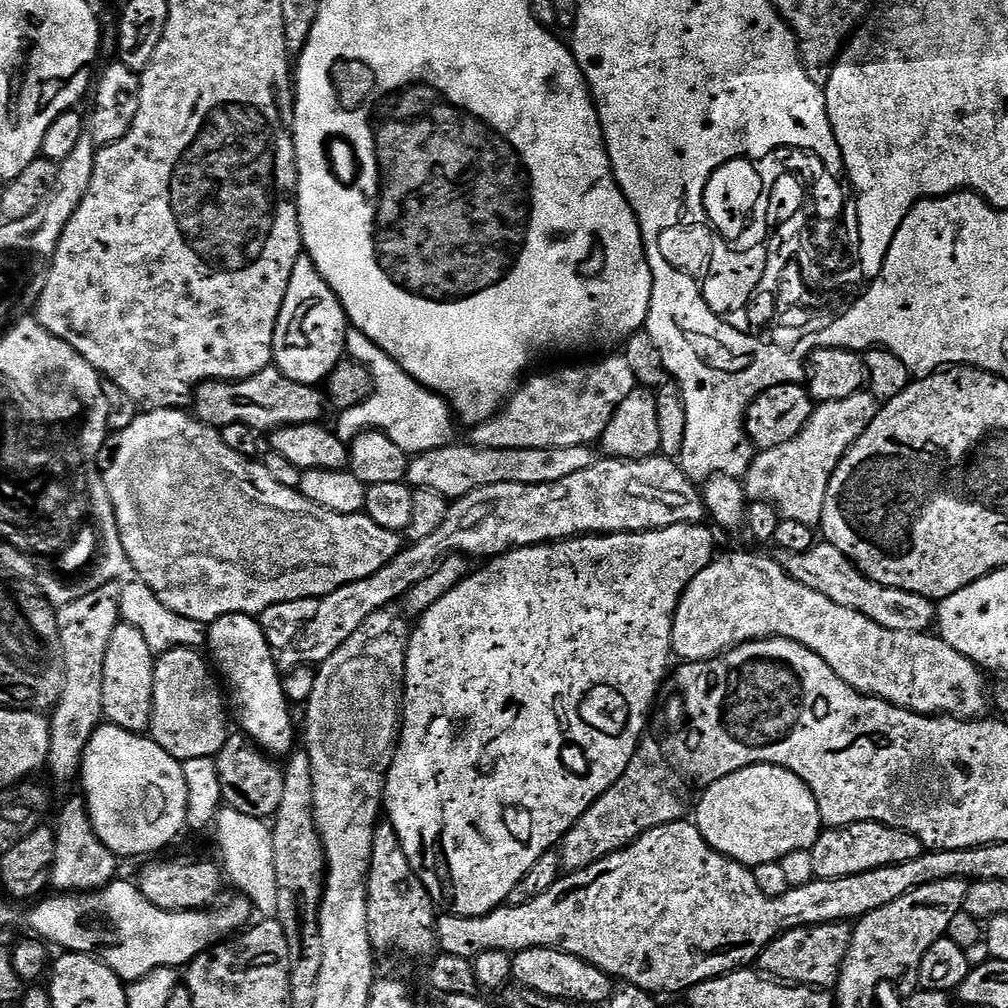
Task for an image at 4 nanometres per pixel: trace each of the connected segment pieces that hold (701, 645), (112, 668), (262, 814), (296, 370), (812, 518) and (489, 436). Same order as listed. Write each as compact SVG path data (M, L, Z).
M732 552L729 556L717 555L690 582L678 602L672 631L672 651L684 662L713 660L739 644L751 640L768 640L771 636L781 636L798 642L814 654L818 654L828 663L830 670L842 678L854 690L876 696L879 700L890 702L899 708L911 712L920 712L923 716L947 714L959 716L962 720L974 720L985 715L984 707L988 704L988 688L984 685L985 673L981 665L970 658L958 654L939 635L925 632L903 632L880 626L878 622L864 617L862 613L831 601L825 594L804 586L788 576L779 559L771 560L768 556L759 556L756 552Z
M117 624L106 650L106 662L102 666L102 706L107 723L137 734L147 733L151 729L155 669L156 656L150 646L146 646L142 630L133 624Z
M232 734L214 759L221 783L221 798L227 807L238 810L238 814L246 814L250 818L263 821L275 817L282 802L284 773L273 757L257 748L247 736Z
M302 254L298 262L294 262L294 274L290 274L290 286L274 330L272 359L275 367L294 382L323 385L340 361L345 359L344 343L349 331L348 316L339 298L322 278L312 259Z
M868 390L850 394L850 398L838 398L838 402L817 403L812 409L810 422L802 426L797 436L790 438L790 442L782 442L782 446L763 449L753 459L746 477L747 495L755 502L772 505L783 519L806 522L813 526L819 525L822 510L826 506L826 490L830 486L830 478L834 470L838 470L842 458L856 445L858 438L862 438L870 422L874 422L877 411L878 401Z
M608 354L597 360L600 360L597 364L564 368L549 376L529 375L501 411L485 424L471 429L471 443L494 450L595 445L618 406L626 402L638 386L630 362L622 354Z

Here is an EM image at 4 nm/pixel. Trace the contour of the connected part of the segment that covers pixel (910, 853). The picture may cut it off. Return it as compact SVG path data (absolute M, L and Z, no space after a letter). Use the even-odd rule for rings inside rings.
M874 822L821 831L818 842L810 849L817 880L846 878L862 874L866 870L878 870L882 866L914 862L914 858L918 858L925 850L924 844L918 838L914 838L914 834Z

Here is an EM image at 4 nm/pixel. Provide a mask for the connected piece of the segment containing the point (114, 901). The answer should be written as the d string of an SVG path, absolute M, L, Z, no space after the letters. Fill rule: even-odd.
M117 878L111 884L94 892L52 894L49 900L43 900L35 905L37 908L28 916L29 926L36 931L33 933L49 945L57 944L60 950L98 954L99 959L125 982L142 978L150 974L150 970L183 969L191 964L195 956L201 956L208 948L245 931L254 920L252 903L239 894L232 894L225 904L220 902L199 912L167 912L151 904L135 883L127 884L123 878Z

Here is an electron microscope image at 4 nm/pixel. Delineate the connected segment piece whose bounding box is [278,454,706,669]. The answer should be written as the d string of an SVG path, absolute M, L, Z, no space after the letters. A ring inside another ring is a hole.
M657 454L645 460L617 460L600 458L586 470L578 470L578 474L570 474L570 478L561 478L558 482L546 482L542 486L522 486L518 482L502 482L498 486L482 486L475 488L460 500L449 503L448 513L442 526L430 534L430 538L411 541L401 547L398 555L378 574L370 574L370 578L362 578L353 584L334 590L323 597L318 606L318 614L314 622L310 622L294 638L290 647L279 653L278 660L285 669L301 666L319 666L334 654L370 618L370 614L385 611L389 606L407 596L410 589L418 586L422 578L426 578L436 569L437 564L445 556L459 554L469 558L500 558L504 553L513 550L527 550L531 544L550 544L558 540L567 540L573 536L589 534L611 534L614 532L652 532L656 528L669 528L675 524L699 524L705 519L706 511L702 492L691 478L681 470L675 459Z

